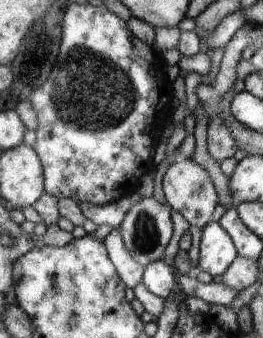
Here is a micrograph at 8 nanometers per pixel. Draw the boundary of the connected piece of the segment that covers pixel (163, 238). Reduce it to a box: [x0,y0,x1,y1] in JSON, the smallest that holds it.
[117,197,173,267]

